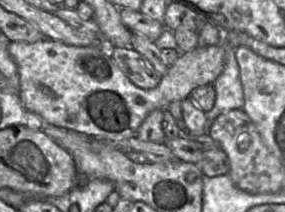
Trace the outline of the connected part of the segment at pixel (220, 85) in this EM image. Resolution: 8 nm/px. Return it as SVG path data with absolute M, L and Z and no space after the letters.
M225 43L225 66L221 74L214 81L213 86L216 93L215 103L213 108L210 111L206 112L206 117L209 121L209 126L211 121L213 121L220 114L226 113L233 109L242 109L244 106L244 93L243 93L243 87L242 87L242 82L240 78L240 70L239 70L239 66L235 57L235 49L230 47L226 43Z

